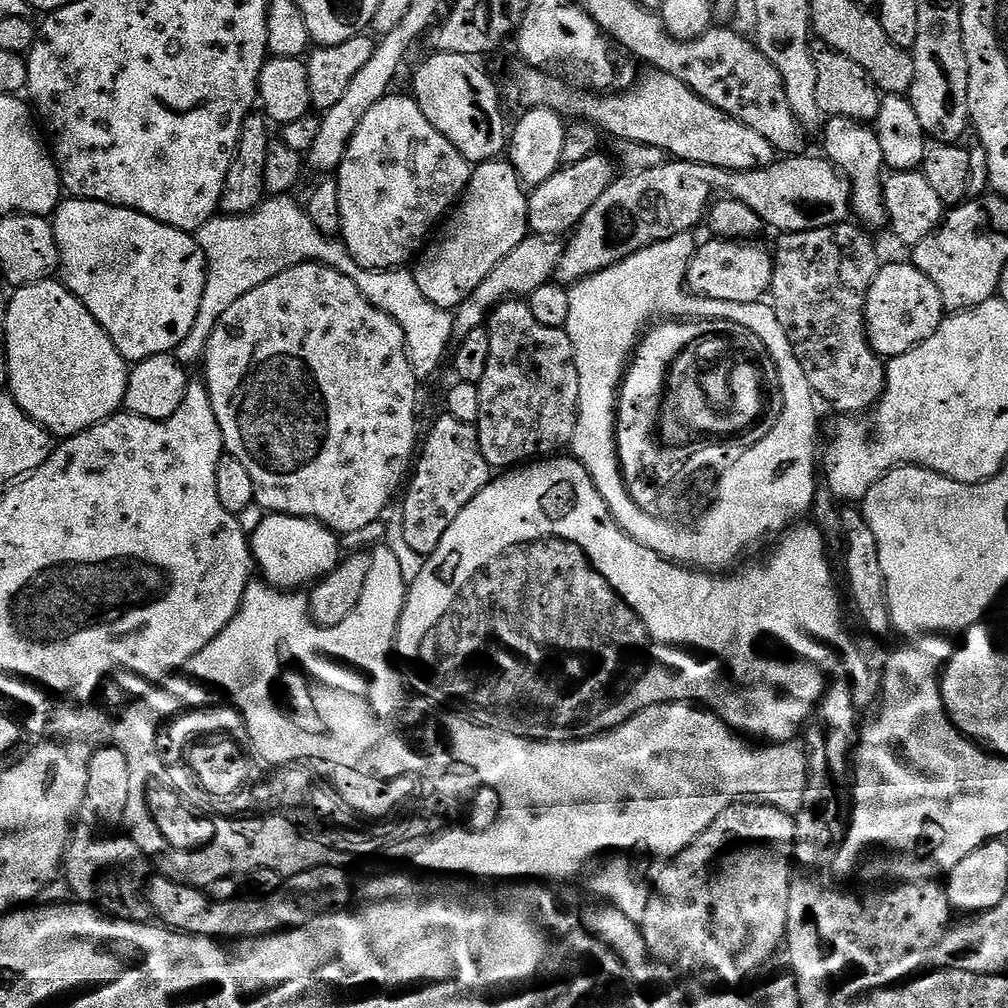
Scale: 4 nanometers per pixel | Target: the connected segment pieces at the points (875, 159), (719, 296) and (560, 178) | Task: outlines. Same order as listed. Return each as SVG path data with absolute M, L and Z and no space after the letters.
M833 116L823 125L823 132L823 155L839 172L844 173L852 190L852 212L857 216L855 219L869 229L885 227L889 223L889 218L884 204L885 181L882 175L880 176L880 171L885 171L886 165L882 154L882 142L878 142L875 127L858 120Z
M709 239L709 244L701 243L694 258L688 264L686 287L689 292L702 298L714 298L718 302L742 302L743 304L761 303L769 295L772 286L773 253L768 252L760 242L741 242L739 240Z
M597 154L586 158L583 162L565 164L559 168L542 186L531 189L528 197L528 227L535 235L563 237L571 233L579 224L580 219L602 198L602 194L611 186L614 179L612 164L604 157Z

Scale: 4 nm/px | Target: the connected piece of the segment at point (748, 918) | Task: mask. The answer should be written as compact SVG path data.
M759 802L735 804L724 810L693 844L672 859L666 870L656 879L656 888L652 891L652 897L646 906L646 914L638 921L653 961L661 965L662 963L669 964L670 967L677 968L678 971L685 972L688 976L705 976L706 979L713 980L716 983L713 985L716 986L740 986L736 984L750 979L776 951L778 953L781 951L784 944L787 902L794 875L795 848L796 822L789 813Z

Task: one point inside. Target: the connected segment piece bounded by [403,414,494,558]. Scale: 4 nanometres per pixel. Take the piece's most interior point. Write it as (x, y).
(450, 471)

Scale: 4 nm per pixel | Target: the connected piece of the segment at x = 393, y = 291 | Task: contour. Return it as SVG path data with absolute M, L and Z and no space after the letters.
M291 195L268 196L252 212L241 216L217 214L196 229L196 241L208 263L208 277L206 290L202 294L202 306L198 306L198 318L194 318L190 334L182 338L174 353L177 362L188 366L191 365L192 356L203 357L206 342L210 342L210 334L214 334L214 326L218 326L222 314L226 314L226 310L230 310L230 306L234 306L242 294L250 294L250 290L262 286L262 282L282 274L287 268L317 263L346 274L346 278L350 278L350 282L362 290L364 297L375 308L390 314L390 318L402 326L404 346L417 381L430 379L449 355L454 340L453 313L447 308L434 306L434 302L430 302L426 294L418 290L418 282L411 271L358 266L358 262L354 262L348 253L343 239L322 234L318 226L310 222L305 205L292 199L296 198Z

